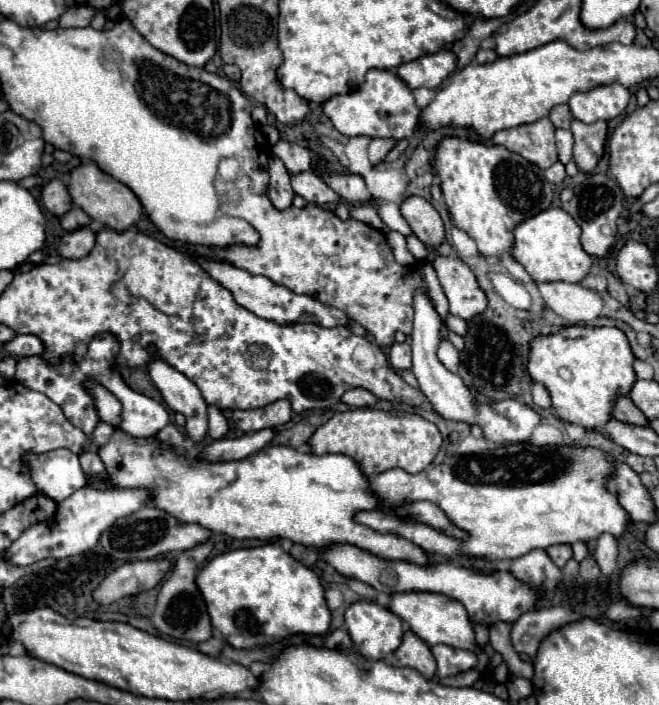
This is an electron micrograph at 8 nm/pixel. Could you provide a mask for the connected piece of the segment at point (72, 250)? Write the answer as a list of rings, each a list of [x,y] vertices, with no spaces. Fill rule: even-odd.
[[[89,227],[77,229],[73,233],[67,233],[65,239],[59,241],[57,253],[63,259],[83,259],[95,245],[95,233]]]

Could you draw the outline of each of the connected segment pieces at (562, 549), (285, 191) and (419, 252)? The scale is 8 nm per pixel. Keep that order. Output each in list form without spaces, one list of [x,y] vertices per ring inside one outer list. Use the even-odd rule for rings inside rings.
[[[551,545],[547,547],[547,555],[553,559],[557,567],[563,567],[573,557],[573,551],[571,551],[571,545]]]
[[[271,157],[269,159],[269,187],[267,187],[267,195],[271,199],[271,203],[277,209],[287,209],[293,203],[293,189],[291,189],[291,177],[283,165],[283,161],[279,157]]]
[[[415,235],[407,237],[407,249],[411,251],[411,255],[413,255],[417,261],[421,261],[421,259],[427,257],[427,249],[425,249],[425,245],[423,245]]]

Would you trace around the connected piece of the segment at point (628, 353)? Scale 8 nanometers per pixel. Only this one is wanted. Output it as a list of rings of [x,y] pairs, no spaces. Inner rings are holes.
[[[563,327],[557,333],[535,337],[527,357],[529,377],[547,387],[557,417],[585,429],[601,429],[611,419],[615,397],[627,395],[637,379],[633,371],[635,355],[625,333],[617,327]]]

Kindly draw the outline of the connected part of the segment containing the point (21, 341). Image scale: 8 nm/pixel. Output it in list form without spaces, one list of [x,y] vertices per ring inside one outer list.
[[[17,335],[3,349],[9,353],[15,353],[15,355],[21,355],[21,357],[29,357],[29,355],[41,355],[43,343],[35,335]]]

